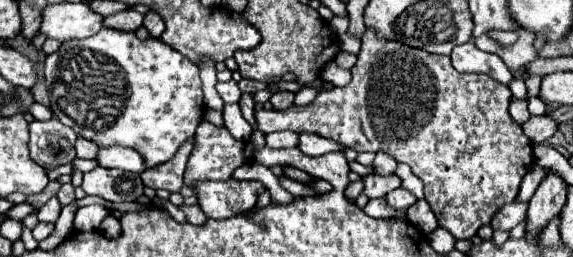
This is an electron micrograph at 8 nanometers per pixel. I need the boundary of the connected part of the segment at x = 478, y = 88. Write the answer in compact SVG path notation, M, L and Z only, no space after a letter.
M366 28L364 36L362 36L362 50L358 54L358 60L352 68L352 82L344 88L332 88L332 90L322 90L316 100L308 106L290 106L286 110L274 110L274 108L268 108L268 110L258 110L254 112L254 120L258 124L258 130L262 134L270 134L270 132L278 132L278 130L290 130L290 132L296 132L296 134L316 134L316 136L322 136L322 138L330 138L330 140L336 140L340 144L344 144L346 148L352 148L356 152L388 152L396 162L404 162L412 168L412 172L424 182L424 194L426 194L426 202L430 204L432 212L436 214L436 220L438 220L438 226L446 228L456 240L462 240L462 238L472 238L476 234L476 230L484 224L490 224L492 216L508 202L512 202L518 194L518 188L520 188L520 182L524 178L524 174L530 170L532 162L534 162L534 154L532 154L532 142L524 136L522 128L510 118L508 114L508 104L512 100L512 94L508 90L508 86L500 84L498 80L486 76L486 74L460 74L458 70L454 70L452 62L450 62L450 56L440 56L440 54L428 54L420 48L412 48L412 46L406 46L402 42L396 42L396 40L382 40L376 36L376 32L372 28Z

